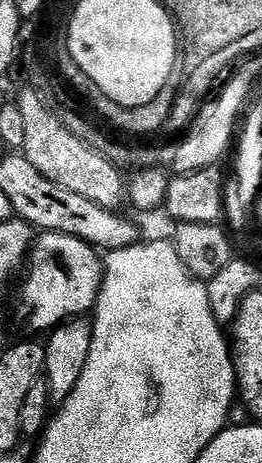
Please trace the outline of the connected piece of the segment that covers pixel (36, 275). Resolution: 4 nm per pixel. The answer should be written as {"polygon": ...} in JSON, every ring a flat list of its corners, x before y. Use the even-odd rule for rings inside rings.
{"polygon":[[59,231,41,232,30,248,28,262,24,267,26,280,22,283,22,304,18,307,18,315,22,318,23,325,30,330,27,332,43,331,43,333,49,333,61,323,93,312,98,301,98,295,102,291,103,274,103,256,91,243,85,243,80,237,72,237]]}

